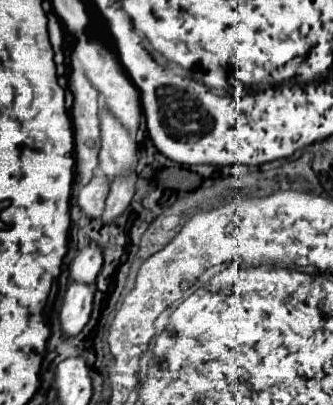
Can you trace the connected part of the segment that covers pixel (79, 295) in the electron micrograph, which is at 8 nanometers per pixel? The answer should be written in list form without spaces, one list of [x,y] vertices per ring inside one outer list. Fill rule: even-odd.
[[[70,283],[60,309],[60,325],[66,339],[76,337],[88,323],[92,311],[92,297],[94,287],[86,287],[82,283]]]

